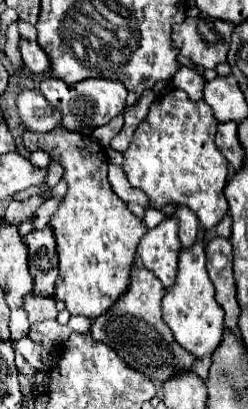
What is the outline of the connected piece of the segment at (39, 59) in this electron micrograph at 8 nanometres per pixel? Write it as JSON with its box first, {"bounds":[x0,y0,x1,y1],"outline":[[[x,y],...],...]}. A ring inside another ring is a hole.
{"bounds":[19,39,49,73],"outline":[[[19,39],[19,51],[21,51],[21,57],[23,57],[23,63],[35,71],[35,73],[45,73],[49,71],[49,59],[45,55],[45,51],[37,45],[37,43],[31,43],[27,39]]]}

